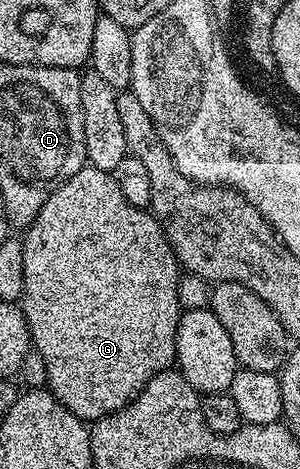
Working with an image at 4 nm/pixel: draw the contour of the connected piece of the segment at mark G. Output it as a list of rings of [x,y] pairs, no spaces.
[[[91,167],[79,169],[69,181],[59,185],[54,195],[46,199],[42,211],[38,211],[38,215],[32,220],[32,224],[27,226],[25,233],[28,234],[23,234],[22,240],[26,259],[26,287],[22,298],[22,308],[28,320],[31,344],[45,363],[47,388],[81,421],[85,423],[97,421],[98,418],[110,415],[130,404],[143,391],[146,383],[154,379],[154,375],[158,375],[175,362],[176,332],[182,312],[178,299],[178,287],[182,276],[181,266],[172,254],[172,248],[162,231],[160,222],[148,209],[139,209],[131,205],[122,195],[111,172],[102,169]]]

